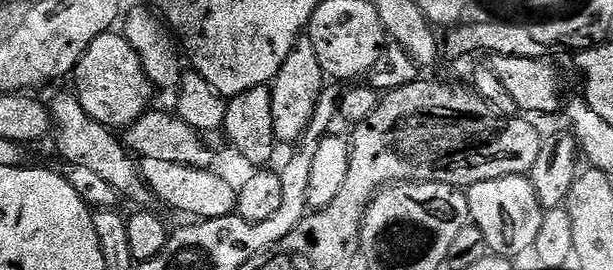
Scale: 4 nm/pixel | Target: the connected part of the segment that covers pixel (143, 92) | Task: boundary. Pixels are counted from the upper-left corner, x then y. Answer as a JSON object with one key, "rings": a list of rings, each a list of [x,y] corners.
{"rings":[[[107,32],[100,35],[84,52],[74,71],[73,81],[78,81],[76,97],[88,116],[111,128],[129,128],[151,109],[152,83],[142,67],[142,60],[132,44],[121,33]]]}

